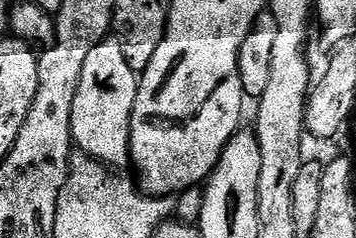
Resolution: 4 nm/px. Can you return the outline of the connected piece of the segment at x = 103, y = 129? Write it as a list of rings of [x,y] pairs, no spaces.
[[[102,39],[81,68],[81,85],[77,97],[73,97],[73,121],[71,137],[74,146],[82,154],[112,169],[128,166],[131,157],[131,118],[139,92],[140,76],[129,69],[125,52],[121,50],[118,39]]]

